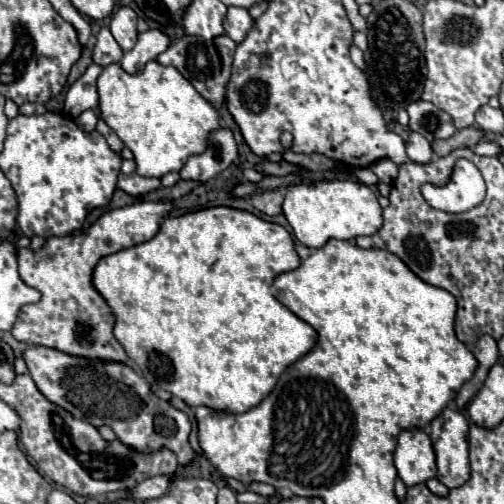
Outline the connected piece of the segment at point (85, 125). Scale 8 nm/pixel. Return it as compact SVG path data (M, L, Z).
M84 111L84 113L76 119L76 125L78 125L82 131L94 131L94 129L96 129L96 121L98 121L96 111Z

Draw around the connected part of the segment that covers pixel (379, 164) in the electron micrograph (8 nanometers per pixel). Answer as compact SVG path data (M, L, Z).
M380 159L380 161L376 161L376 163L372 165L372 171L378 175L380 181L392 185L394 179L396 179L396 175L398 175L398 165L392 163L390 159Z

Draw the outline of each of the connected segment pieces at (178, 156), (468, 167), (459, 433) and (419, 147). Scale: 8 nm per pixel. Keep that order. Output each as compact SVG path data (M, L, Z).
M150 61L142 73L128 75L118 63L104 67L102 75L98 77L98 95L100 95L100 117L106 125L124 141L124 145L134 153L136 173L144 177L162 177L170 171L180 171L188 157L200 155L208 147L208 135L220 129L220 111L208 103L194 87L180 75L178 69L172 65L164 67L158 61Z
M460 159L455 164L446 185L434 186L426 183L421 187L421 193L434 209L440 209L446 213L462 213L484 201L486 183L472 161Z
M444 409L430 423L430 439L436 453L438 481L448 489L462 487L470 479L470 461L468 461L468 429L470 423L462 413L454 409Z
M416 131L410 133L410 137L406 141L406 151L408 151L408 157L416 163L428 163L432 159L432 147L430 147L428 139L424 139Z

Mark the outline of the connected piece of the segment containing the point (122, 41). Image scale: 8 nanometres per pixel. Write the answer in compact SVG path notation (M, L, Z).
M120 7L112 21L110 21L110 31L116 39L116 43L128 51L134 47L136 43L136 37L138 37L138 31L136 31L136 13L130 9L130 7Z

